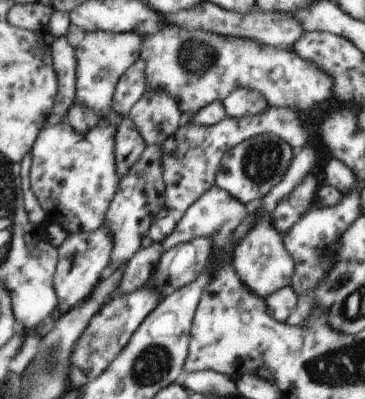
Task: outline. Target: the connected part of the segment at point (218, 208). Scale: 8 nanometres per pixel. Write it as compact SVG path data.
M212 186L206 194L202 194L188 210L186 210L186 214L176 222L176 226L174 226L174 232L170 234L170 236L166 236L162 242L160 242L160 246L164 248L164 252L166 250L170 250L170 248L174 248L176 244L186 244L188 240L194 240L194 238L206 238L206 240L210 240L212 242L212 250L210 250L210 258L224 258L226 254L226 248L230 248L232 244L232 234L236 232L236 228L244 222L244 218L246 218L248 214L246 214L246 210L244 210L244 204L240 202L240 200L236 200L236 198L232 198L226 190L222 190L222 188L216 188L216 186Z

